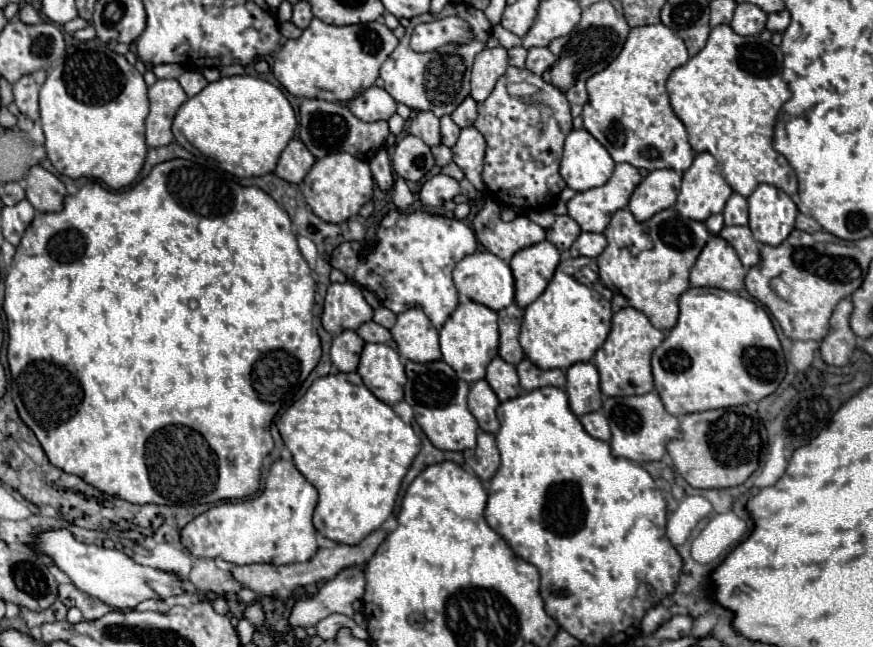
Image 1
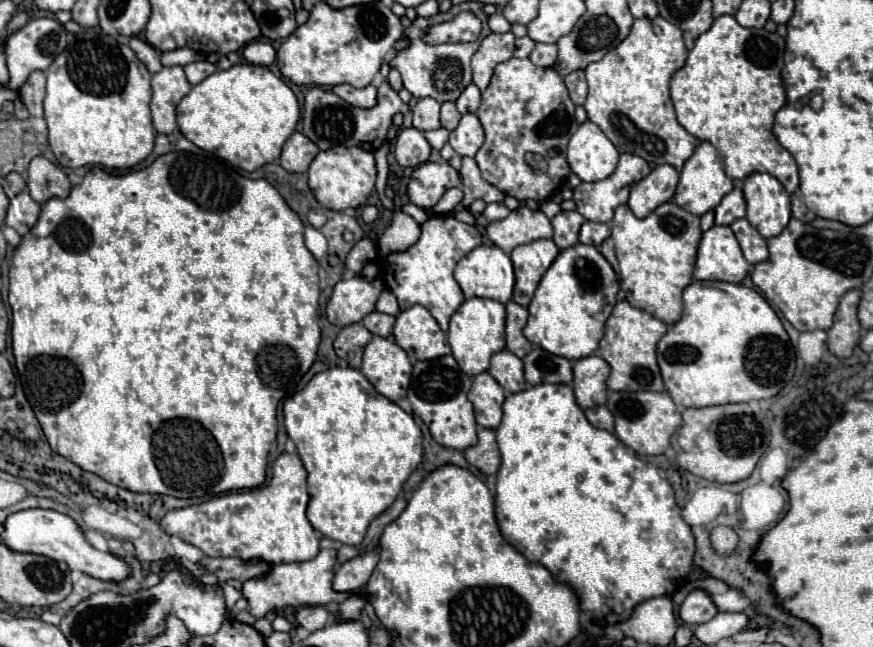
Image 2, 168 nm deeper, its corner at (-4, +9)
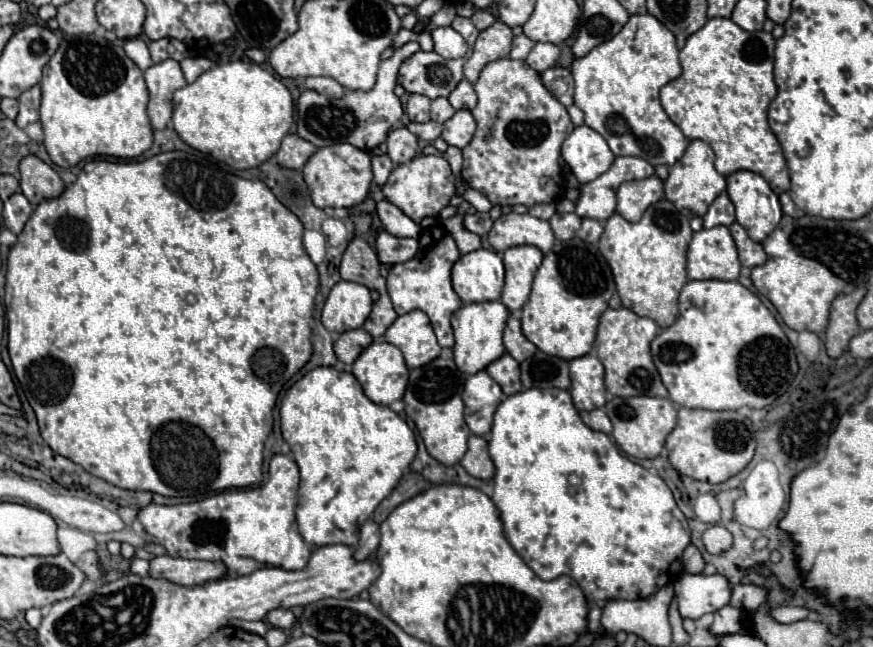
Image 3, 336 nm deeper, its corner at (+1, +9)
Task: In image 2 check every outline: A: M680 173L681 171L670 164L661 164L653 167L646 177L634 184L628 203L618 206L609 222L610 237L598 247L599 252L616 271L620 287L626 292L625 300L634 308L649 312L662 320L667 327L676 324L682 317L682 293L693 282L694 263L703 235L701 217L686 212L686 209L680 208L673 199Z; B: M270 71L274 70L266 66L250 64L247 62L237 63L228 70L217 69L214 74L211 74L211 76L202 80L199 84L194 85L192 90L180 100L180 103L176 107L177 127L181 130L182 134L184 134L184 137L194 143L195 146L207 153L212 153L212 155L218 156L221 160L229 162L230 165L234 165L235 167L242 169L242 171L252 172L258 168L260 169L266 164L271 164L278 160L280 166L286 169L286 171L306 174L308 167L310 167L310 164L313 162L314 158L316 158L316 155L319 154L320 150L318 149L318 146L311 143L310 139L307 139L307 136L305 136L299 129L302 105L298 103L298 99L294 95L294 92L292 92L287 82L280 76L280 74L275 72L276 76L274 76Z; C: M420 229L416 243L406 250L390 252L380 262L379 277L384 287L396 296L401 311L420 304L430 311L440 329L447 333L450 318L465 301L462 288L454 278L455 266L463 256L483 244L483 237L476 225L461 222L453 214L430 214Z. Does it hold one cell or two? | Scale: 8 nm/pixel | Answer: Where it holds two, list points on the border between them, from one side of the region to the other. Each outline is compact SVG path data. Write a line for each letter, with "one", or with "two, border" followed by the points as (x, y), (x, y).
A: two, border (673, 199), (660, 203), (648, 215), (640, 218), (627, 204)
B: two, border (298, 129), (283, 144), (278, 159)
C: one

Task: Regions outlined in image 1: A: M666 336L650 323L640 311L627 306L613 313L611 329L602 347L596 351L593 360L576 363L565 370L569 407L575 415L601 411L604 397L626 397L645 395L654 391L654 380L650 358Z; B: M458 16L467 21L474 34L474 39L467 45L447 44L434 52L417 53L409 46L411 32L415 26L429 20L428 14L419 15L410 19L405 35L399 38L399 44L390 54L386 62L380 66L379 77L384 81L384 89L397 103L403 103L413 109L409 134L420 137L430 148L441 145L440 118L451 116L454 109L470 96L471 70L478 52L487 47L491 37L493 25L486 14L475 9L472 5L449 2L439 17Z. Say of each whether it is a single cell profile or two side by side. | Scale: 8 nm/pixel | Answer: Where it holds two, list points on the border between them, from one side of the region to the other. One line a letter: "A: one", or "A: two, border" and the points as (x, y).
A: two, border (593, 360), (593, 365), (599, 376), (599, 389), (604, 396)
B: two, border (414, 113), (417, 110), (429, 110), (439, 118)

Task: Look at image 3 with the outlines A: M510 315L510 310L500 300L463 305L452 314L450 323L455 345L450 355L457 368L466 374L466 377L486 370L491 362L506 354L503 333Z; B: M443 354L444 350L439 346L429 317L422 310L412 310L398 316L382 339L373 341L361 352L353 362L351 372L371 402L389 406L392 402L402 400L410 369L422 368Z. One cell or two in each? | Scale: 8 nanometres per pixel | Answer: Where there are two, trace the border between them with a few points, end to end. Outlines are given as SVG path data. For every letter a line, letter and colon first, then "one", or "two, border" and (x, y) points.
A: one
B: two, border (382, 339), (392, 343), (400, 351), (409, 369)

